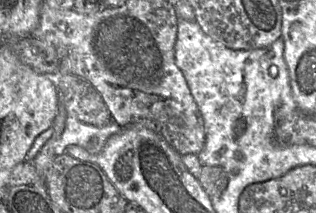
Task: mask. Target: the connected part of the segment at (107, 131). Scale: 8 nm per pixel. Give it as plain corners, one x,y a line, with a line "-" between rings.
67,115
64,131
54,147
55,156
66,153
66,149
70,145
86,148
93,140
97,140
97,147
93,149
93,154
97,154
102,150
108,138
119,132
120,129
114,120
104,126
97,127

